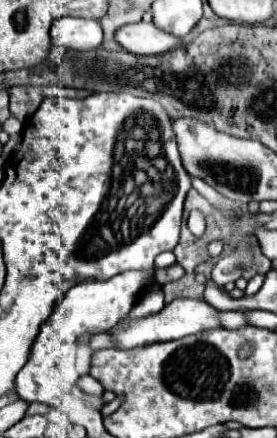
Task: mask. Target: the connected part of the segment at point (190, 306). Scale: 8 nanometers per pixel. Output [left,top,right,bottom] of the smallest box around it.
[111,298,221,350]

